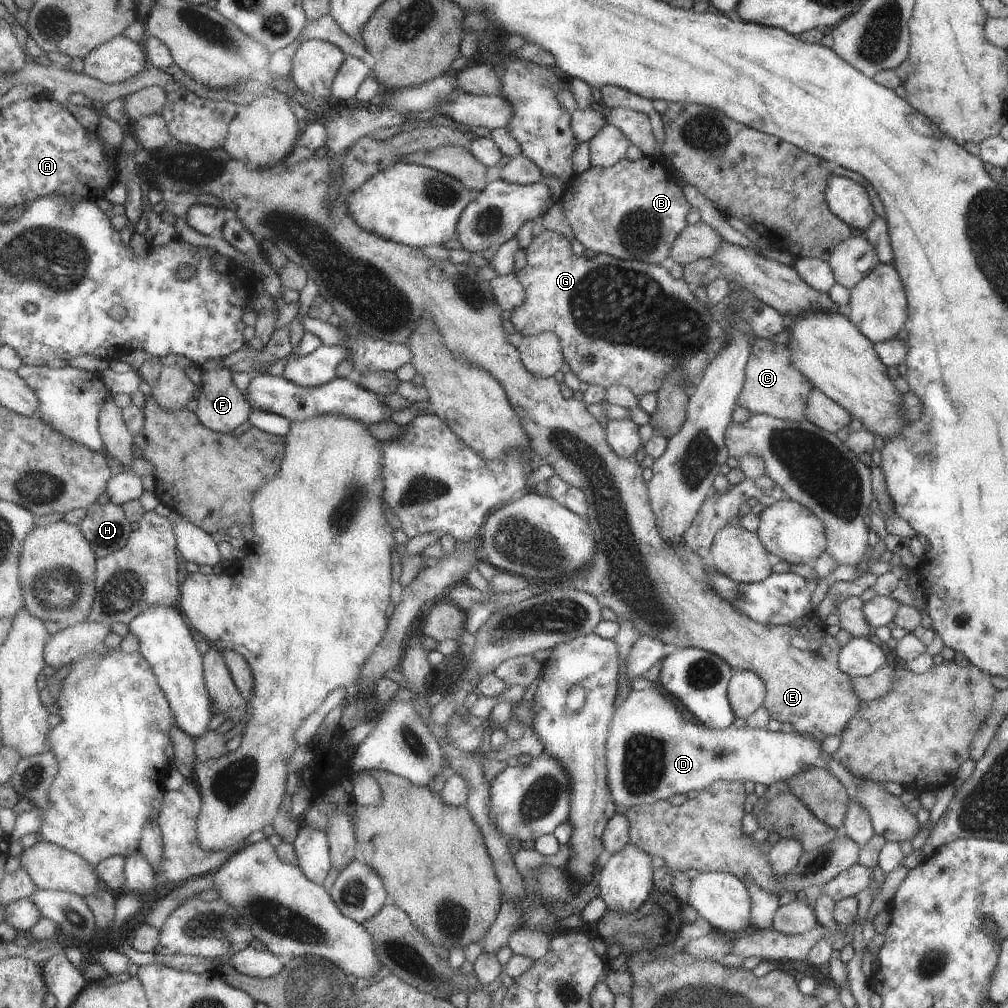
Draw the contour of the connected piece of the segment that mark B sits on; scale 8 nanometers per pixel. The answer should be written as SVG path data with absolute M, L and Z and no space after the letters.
M643 155L640 160L631 162L624 157L610 168L591 166L581 174L576 173L558 203L575 232L576 240L593 253L660 265L669 254L673 240L685 229L685 214L691 208L675 177L669 176L657 159L651 160L651 157Z

